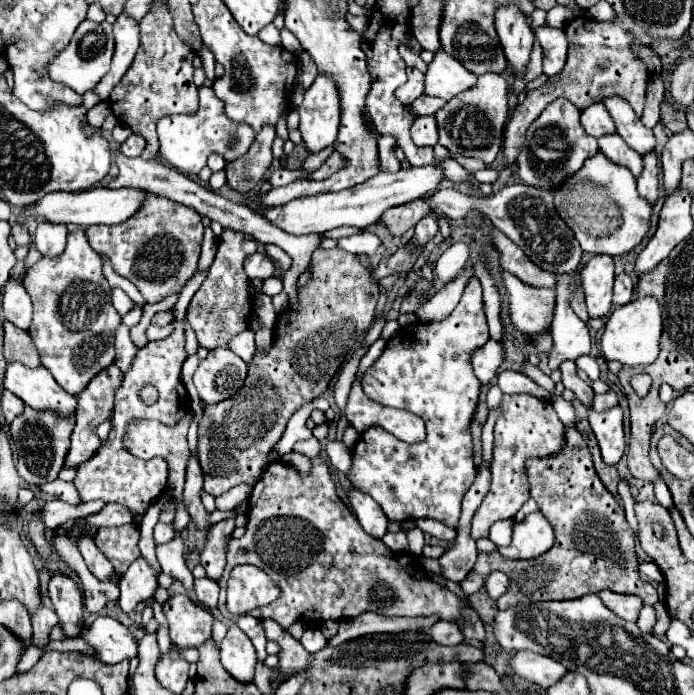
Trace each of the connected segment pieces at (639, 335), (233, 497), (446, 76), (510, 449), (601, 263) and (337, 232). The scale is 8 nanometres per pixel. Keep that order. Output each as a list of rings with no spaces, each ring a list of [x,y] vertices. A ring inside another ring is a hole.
[[[640,297],[628,305],[616,307],[610,315],[604,335],[602,335],[602,355],[604,359],[614,359],[626,365],[650,365],[658,359],[662,337],[662,313],[654,297]]]
[[[238,485],[238,487],[226,491],[222,497],[216,497],[216,507],[220,511],[230,511],[236,505],[244,503],[248,499],[248,495],[250,495],[250,485]]]
[[[438,51],[426,73],[426,95],[450,101],[458,93],[476,87],[476,75],[470,73],[446,51]]]
[[[504,395],[500,403],[500,417],[496,421],[496,467],[492,467],[492,483],[490,491],[484,497],[482,505],[476,509],[472,519],[472,537],[488,537],[488,529],[492,523],[502,519],[512,519],[522,503],[530,499],[524,461],[528,457],[546,457],[562,451],[562,433],[564,425],[558,419],[552,403],[540,401],[532,395]]]
[[[594,255],[588,263],[582,265],[582,287],[586,295],[588,313],[594,319],[606,317],[612,303],[612,287],[614,287],[614,261],[606,255]]]
[[[338,227],[332,229],[330,231],[326,231],[323,233],[324,238],[332,238],[332,239],[339,239],[342,237],[350,236],[356,233],[361,233],[363,230],[357,227]]]

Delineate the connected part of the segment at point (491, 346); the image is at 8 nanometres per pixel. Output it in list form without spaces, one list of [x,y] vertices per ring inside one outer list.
[[[490,339],[482,349],[478,349],[478,351],[474,353],[472,365],[474,365],[476,377],[478,377],[484,385],[490,385],[490,383],[496,379],[498,369],[500,369],[500,365],[502,365],[502,345]]]

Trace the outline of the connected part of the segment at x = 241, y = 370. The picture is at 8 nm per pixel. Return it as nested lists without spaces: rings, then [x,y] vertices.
[[[214,349],[200,361],[194,385],[204,403],[218,403],[232,397],[246,379],[248,365],[230,349]]]

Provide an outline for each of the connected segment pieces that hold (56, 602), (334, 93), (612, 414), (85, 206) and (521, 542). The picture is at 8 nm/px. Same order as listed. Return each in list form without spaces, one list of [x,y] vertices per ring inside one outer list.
[[[54,575],[50,579],[50,601],[58,615],[58,625],[68,639],[76,639],[82,631],[84,599],[78,585],[66,575]]]
[[[318,75],[312,87],[304,93],[300,111],[300,133],[304,147],[310,153],[318,153],[330,147],[338,135],[338,89],[332,79]]]
[[[612,407],[610,411],[598,413],[590,411],[588,415],[590,427],[598,439],[598,447],[602,453],[602,461],[610,467],[618,465],[624,455],[626,439],[624,439],[624,423],[622,423],[622,407]]]
[[[92,187],[88,191],[80,193],[50,193],[42,197],[38,203],[32,203],[30,207],[24,209],[24,217],[34,217],[40,221],[50,221],[50,223],[74,223],[74,225],[120,225],[128,221],[138,209],[142,207],[142,201],[146,197],[144,189],[138,187],[124,187],[124,189],[106,189],[106,187]]]
[[[536,511],[514,525],[512,543],[508,547],[498,547],[498,553],[508,559],[534,559],[546,553],[552,545],[554,529],[550,521]]]

